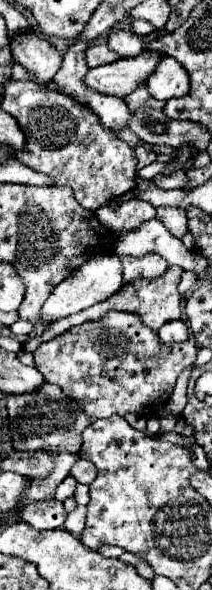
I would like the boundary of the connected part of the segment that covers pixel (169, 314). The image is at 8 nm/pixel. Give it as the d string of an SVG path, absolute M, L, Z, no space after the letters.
M169 266L169 270L167 270L161 278L157 278L157 280L149 280L149 282L147 282L147 280L139 278L139 280L131 282L129 286L125 286L123 290L119 290L117 294L113 294L113 298L107 298L107 300L103 300L103 302L97 302L97 304L93 304L91 308L81 310L81 312L77 312L77 314L73 314L73 316L55 320L55 322L49 326L49 330L47 330L45 334L41 334L41 336L37 336L37 338L31 338L27 344L23 344L23 352L35 352L39 344L43 344L43 342L47 342L47 340L51 340L51 338L63 334L67 328L73 328L73 326L77 326L77 324L91 322L91 320L101 320L103 314L109 312L109 310L119 310L119 312L137 314L137 316L141 318L141 322L145 322L145 326L149 326L153 332L157 332L165 322L171 322L171 320L179 320L179 318L181 318L181 306L179 306L181 296L179 296L179 292L177 292L177 284L179 284L179 280L181 280L181 274L183 274L183 270L181 270L179 266Z

